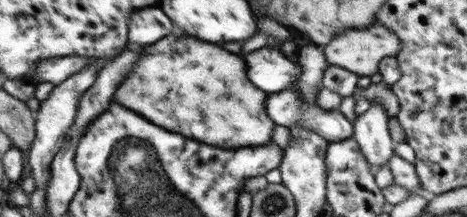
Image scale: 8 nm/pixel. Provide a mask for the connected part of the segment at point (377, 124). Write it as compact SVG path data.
M370 103L365 112L358 114L352 124L352 139L356 140L367 162L371 164L372 171L377 171L383 164L387 164L388 158L393 154L395 145L390 137L388 129L388 116L385 109L379 103Z

